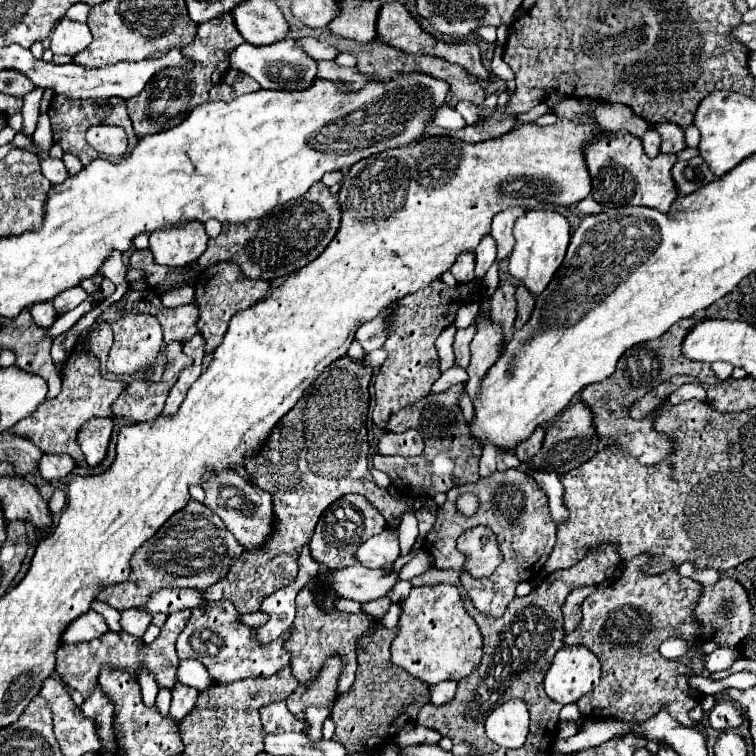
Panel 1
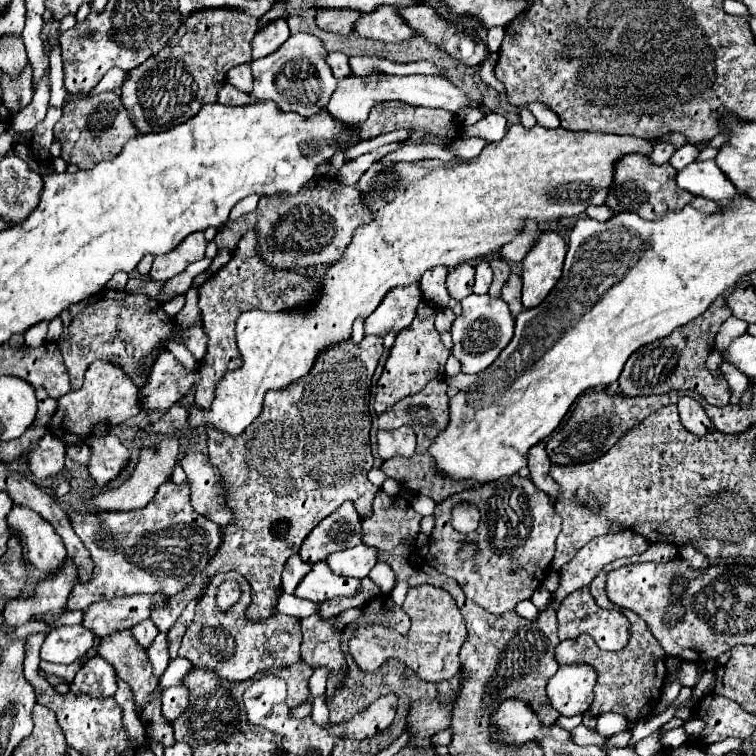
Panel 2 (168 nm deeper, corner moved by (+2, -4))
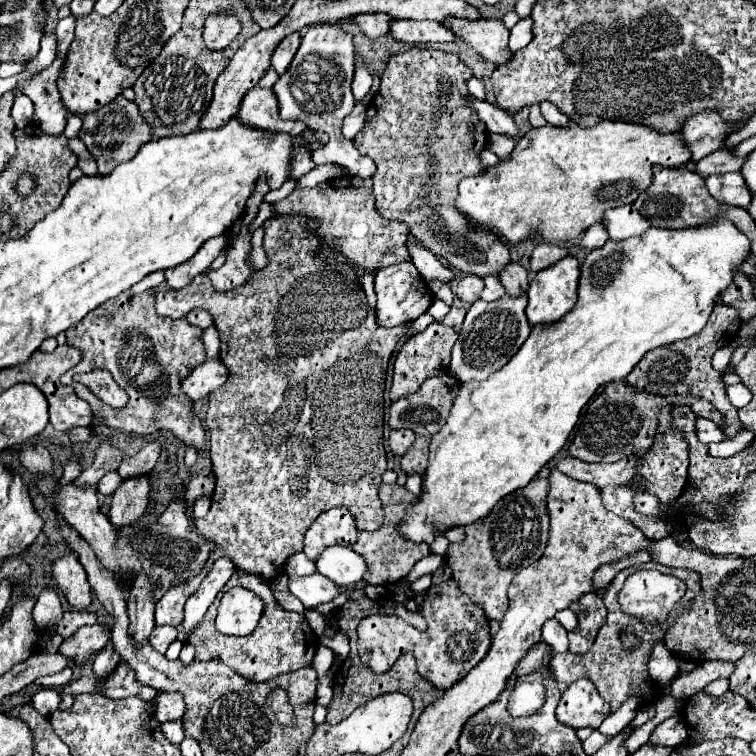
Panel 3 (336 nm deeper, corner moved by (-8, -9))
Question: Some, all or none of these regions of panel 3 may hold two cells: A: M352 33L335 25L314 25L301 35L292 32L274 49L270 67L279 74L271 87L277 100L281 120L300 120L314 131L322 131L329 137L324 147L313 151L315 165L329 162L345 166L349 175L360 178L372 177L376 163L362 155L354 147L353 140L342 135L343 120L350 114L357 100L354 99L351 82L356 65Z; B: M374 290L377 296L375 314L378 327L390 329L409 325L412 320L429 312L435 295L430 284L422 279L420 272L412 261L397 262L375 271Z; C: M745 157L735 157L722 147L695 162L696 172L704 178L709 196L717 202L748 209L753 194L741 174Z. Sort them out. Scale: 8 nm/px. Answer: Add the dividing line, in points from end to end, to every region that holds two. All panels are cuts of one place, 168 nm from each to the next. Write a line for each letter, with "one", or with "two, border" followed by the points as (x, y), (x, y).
A: two, border (301, 35), (299, 46), (287, 68), (279, 75)
B: one
C: two, border (740, 171), (715, 172), (705, 179)

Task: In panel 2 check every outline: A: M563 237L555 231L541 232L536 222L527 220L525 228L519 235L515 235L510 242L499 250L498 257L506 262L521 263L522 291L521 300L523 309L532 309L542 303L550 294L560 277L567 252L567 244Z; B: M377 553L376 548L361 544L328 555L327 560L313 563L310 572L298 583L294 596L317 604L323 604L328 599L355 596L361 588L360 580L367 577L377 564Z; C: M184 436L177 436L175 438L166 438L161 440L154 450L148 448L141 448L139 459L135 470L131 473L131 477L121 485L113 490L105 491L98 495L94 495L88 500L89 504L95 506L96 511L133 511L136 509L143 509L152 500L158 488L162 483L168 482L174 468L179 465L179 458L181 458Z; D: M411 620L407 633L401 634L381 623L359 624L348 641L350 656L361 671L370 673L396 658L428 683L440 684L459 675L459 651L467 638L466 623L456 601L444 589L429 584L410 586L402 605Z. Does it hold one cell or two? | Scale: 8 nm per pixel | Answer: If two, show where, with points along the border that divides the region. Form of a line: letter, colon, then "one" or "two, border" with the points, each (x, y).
A: two, border (541, 232), (531, 247), (521, 262)
B: two, border (325, 561), (325, 564), (334, 573), (352, 576), (359, 580)
C: one
D: one

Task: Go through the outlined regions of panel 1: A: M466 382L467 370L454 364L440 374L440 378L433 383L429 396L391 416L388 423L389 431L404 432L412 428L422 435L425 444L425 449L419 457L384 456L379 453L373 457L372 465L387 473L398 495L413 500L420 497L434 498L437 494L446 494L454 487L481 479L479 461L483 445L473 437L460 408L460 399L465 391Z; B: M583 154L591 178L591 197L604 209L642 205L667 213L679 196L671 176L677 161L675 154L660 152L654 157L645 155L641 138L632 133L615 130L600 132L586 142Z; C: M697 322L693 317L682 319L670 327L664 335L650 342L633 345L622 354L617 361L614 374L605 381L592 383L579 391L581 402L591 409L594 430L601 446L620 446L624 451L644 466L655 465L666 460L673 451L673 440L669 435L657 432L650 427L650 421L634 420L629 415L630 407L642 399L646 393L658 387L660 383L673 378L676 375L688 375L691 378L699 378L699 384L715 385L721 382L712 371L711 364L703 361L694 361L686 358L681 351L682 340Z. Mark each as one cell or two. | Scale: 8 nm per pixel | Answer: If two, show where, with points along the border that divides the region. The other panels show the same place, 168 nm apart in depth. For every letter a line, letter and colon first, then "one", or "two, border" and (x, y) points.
A: two, border (465, 384), (458, 382), (446, 390), (431, 394)
B: one
C: one

